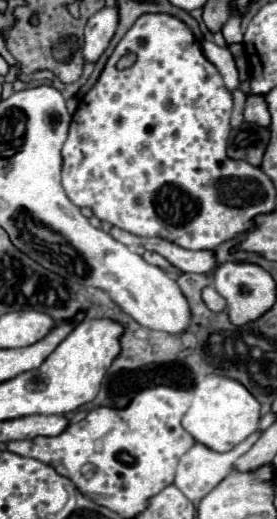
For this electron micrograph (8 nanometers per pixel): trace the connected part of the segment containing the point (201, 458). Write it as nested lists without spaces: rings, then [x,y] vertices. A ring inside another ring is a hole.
[[[261,430],[253,432],[247,440],[243,440],[239,446],[235,446],[231,452],[211,452],[209,448],[203,448],[203,444],[195,444],[177,466],[175,486],[189,498],[189,500],[201,500],[205,494],[209,494],[221,480],[227,476],[229,468],[233,468],[235,460],[243,456],[261,436]]]

